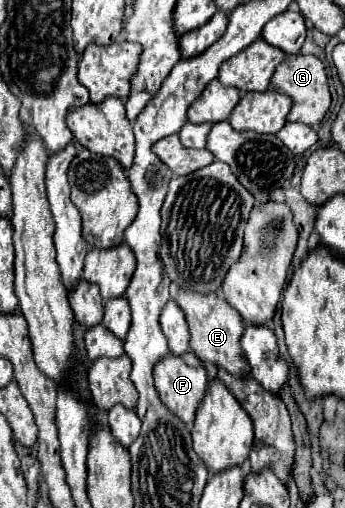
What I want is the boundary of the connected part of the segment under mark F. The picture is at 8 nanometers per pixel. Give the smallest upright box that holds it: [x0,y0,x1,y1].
[153,352,209,426]

